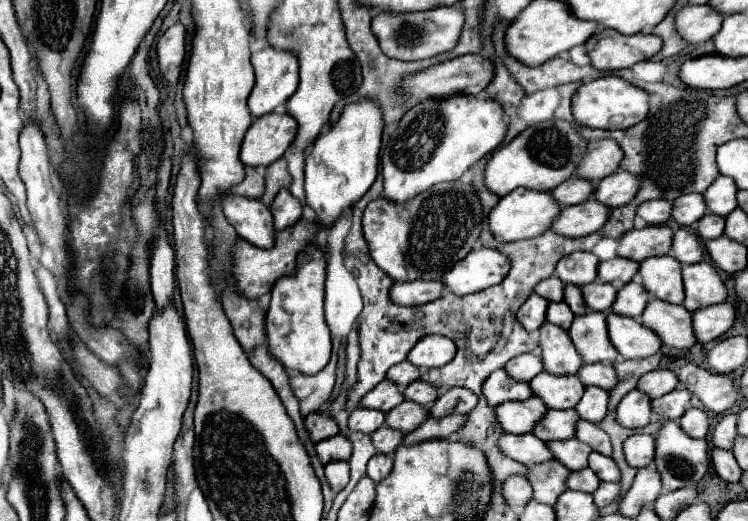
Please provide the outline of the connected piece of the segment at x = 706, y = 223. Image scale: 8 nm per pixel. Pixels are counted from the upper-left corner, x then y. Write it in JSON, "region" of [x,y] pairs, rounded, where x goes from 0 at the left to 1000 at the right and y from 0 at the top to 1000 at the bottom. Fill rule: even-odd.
{"region":[[[945,409],[937,417],[934,424],[934,455],[940,455],[943,463],[945,459],[959,459],[967,451],[967,440],[969,440],[969,420],[961,417],[961,413],[953,413],[953,409]]]}

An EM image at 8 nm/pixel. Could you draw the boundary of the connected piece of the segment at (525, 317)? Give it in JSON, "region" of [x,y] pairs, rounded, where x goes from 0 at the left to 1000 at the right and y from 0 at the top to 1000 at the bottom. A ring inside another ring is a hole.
{"region":[[[710,562],[710,570],[697,585],[691,612],[694,620],[705,631],[705,635],[718,635],[731,608],[731,578],[715,562]]]}

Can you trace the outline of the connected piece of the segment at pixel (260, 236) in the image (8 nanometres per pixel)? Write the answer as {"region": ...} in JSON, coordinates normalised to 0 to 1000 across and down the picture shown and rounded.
{"region":[[[301,374],[298,409],[322,459],[346,478],[362,478],[362,470],[368,470],[370,443],[365,436],[365,413],[346,382]]]}

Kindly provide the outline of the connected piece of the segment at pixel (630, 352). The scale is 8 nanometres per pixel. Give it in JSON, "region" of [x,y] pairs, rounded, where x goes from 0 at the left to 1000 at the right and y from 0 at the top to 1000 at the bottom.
{"region":[[[814,601],[811,628],[814,651],[833,689],[862,689],[884,670],[881,647],[876,647],[870,631],[862,631],[860,620],[844,608]]]}

